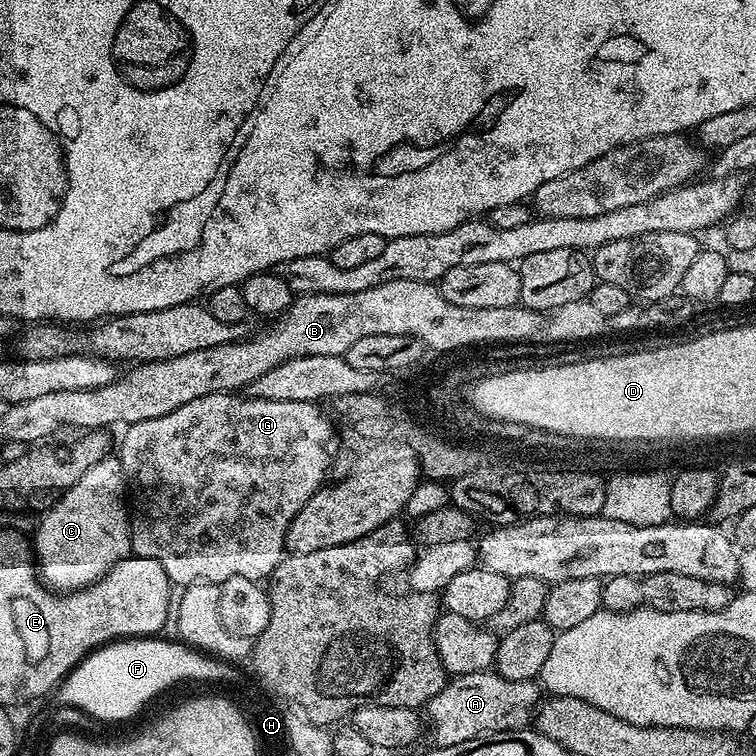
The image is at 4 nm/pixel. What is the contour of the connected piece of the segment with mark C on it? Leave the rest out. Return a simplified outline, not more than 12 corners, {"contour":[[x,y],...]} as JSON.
{"contour":[[119,459],[90,466],[40,520],[41,581],[87,588],[132,552]]}

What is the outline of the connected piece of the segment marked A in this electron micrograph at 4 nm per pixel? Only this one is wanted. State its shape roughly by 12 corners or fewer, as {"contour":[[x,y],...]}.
{"contour":[[449,679],[426,705],[445,748],[527,729],[536,680]]}

